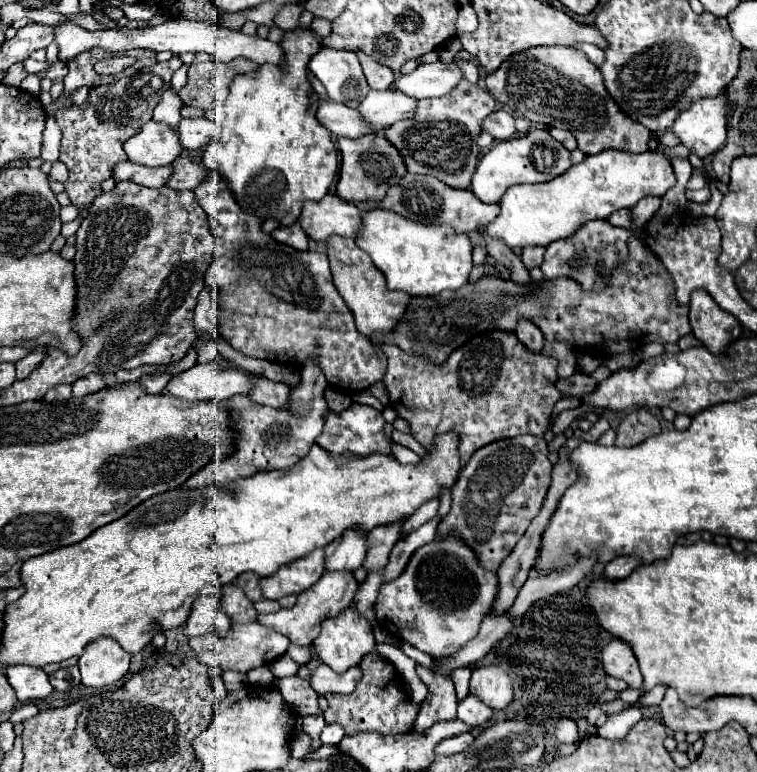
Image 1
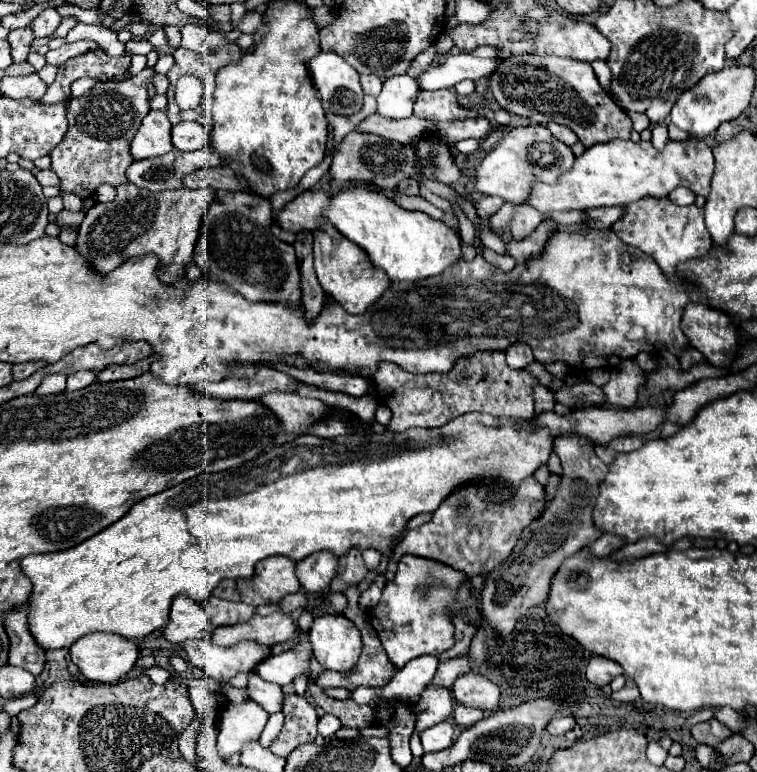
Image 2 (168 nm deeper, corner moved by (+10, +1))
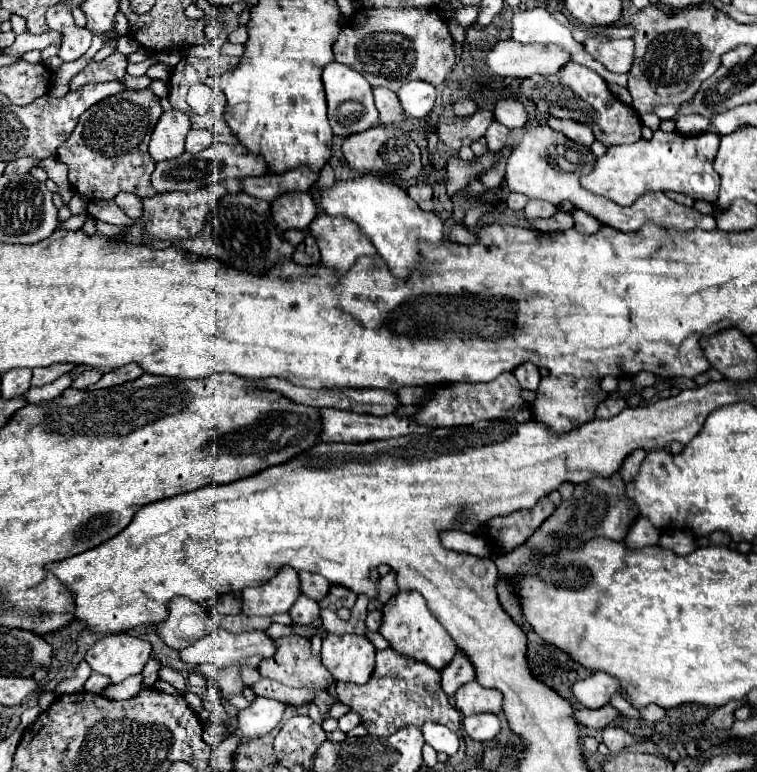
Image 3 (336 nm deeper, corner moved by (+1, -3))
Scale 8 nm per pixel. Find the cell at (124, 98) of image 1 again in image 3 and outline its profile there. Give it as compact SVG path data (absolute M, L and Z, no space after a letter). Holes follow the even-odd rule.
M129 90L89 108L67 142L57 148L59 160L69 168L73 190L87 200L113 200L119 192L133 192L139 198L155 196L157 190L151 186L155 162L147 146L161 114L159 98L151 90Z

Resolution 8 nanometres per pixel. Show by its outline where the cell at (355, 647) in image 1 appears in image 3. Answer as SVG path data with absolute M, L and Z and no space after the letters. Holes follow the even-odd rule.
M327 634L321 662L335 680L365 684L375 668L375 646L359 634Z

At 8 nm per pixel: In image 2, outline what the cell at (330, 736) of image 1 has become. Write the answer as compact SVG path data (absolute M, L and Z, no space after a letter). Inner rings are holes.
M324 714L324 716L320 718L320 722L318 722L318 734L324 736L324 738L330 738L330 736L334 736L334 732L336 732L340 726L342 726L342 724L340 724L340 720L338 720L336 716Z

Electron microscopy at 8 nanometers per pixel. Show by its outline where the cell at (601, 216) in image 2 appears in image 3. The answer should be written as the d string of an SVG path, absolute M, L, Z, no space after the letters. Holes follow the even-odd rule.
M573 210L571 216L573 216L573 220L575 220L575 226L573 226L573 228L575 228L577 232L581 232L581 234L591 234L591 232L597 232L597 230L601 228L601 222L595 220L593 216L585 214L585 212Z

